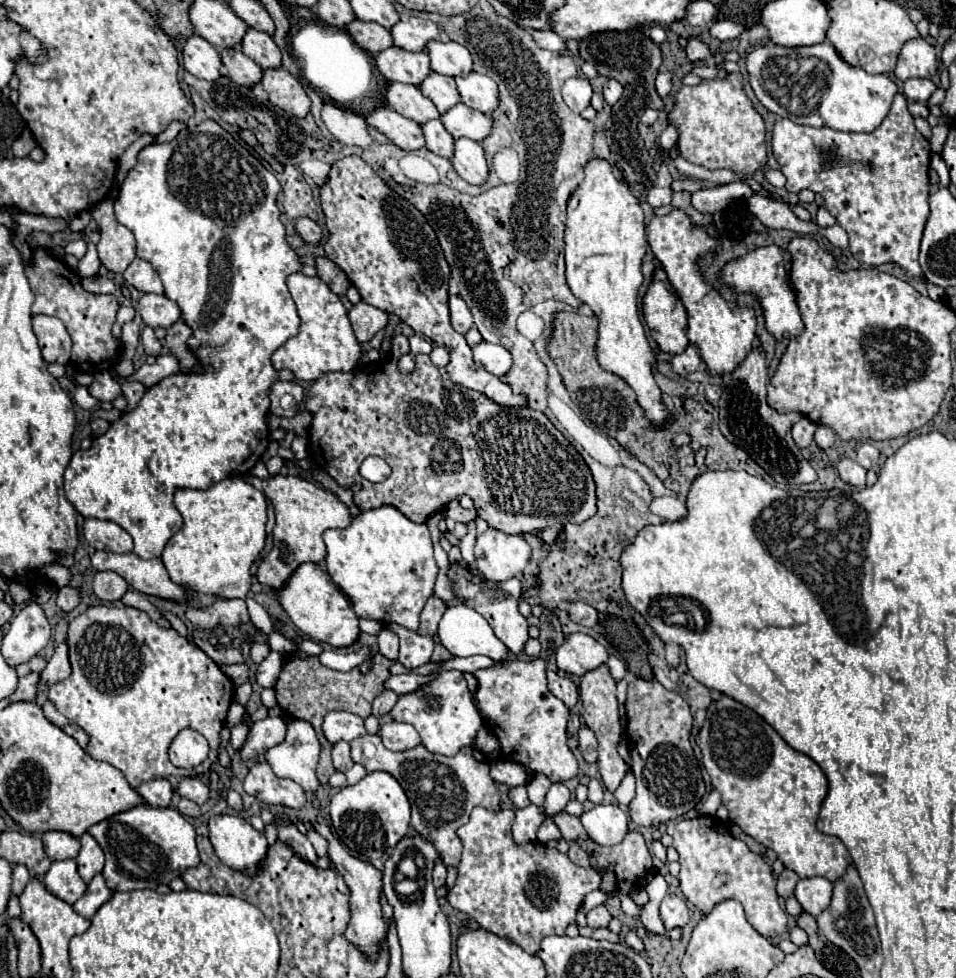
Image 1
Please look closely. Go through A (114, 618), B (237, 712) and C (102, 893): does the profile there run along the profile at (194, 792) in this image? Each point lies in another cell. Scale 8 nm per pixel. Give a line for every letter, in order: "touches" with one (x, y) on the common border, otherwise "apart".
A: touches (192, 777)
B: apart
C: apart

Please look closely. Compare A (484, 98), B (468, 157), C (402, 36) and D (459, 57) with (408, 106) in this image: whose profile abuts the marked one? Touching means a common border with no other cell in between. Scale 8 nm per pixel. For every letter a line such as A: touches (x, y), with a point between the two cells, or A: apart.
A: apart
B: apart
C: apart
D: apart

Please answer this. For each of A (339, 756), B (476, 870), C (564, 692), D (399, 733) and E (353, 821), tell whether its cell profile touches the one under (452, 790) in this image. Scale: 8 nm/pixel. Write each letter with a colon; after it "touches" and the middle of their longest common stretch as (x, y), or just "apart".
A: touches (350, 754)
B: touches (465, 823)
C: apart
D: touches (393, 749)
E: touches (401, 788)

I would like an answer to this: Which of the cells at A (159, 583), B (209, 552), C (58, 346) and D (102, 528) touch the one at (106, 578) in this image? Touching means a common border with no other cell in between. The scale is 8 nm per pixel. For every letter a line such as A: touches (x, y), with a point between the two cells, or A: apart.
A: touches (116, 573)
B: apart
C: apart
D: apart

